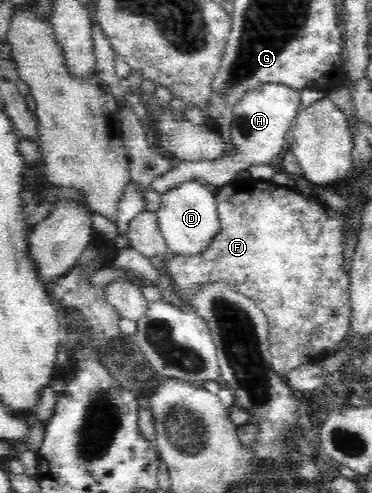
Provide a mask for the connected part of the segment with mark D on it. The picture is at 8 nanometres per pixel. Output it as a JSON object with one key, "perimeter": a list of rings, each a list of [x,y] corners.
{"perimeter":[[[191,180],[184,181],[161,196],[157,221],[166,241],[169,259],[201,255],[213,243],[215,236],[221,231],[215,193],[206,189],[201,181]]]}

